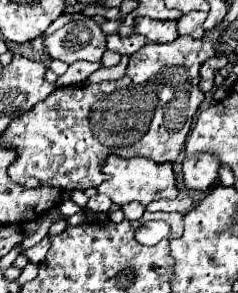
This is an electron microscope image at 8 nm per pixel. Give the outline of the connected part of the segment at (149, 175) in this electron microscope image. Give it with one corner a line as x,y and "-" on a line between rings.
109,155
103,163
103,173
107,179
97,187
99,193
105,193
115,205
125,207
131,201
139,201
143,205
157,201
157,199
175,199
177,197
177,187
175,187
175,173
171,163
155,163
149,159
133,157
133,159
123,159
117,155

